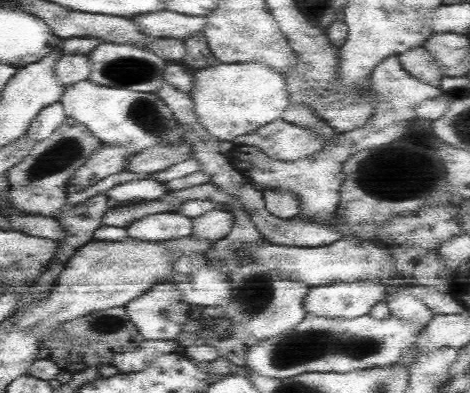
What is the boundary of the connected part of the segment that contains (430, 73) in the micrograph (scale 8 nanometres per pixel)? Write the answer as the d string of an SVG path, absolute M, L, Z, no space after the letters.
M424 46L422 48L412 48L410 52L398 56L400 58L400 64L402 68L412 74L416 80L420 82L426 82L428 86L434 86L434 88L440 88L442 84L442 72L436 64L436 60L432 58L432 52L428 52Z

